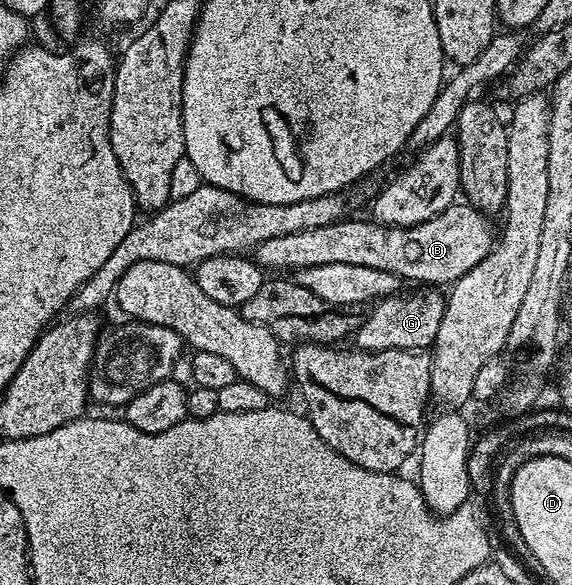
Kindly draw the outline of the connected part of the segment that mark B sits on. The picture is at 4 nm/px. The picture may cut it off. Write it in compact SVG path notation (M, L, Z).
M467 202L450 204L436 218L411 228L388 228L373 219L343 218L330 225L301 230L280 238L271 238L256 249L256 260L263 269L308 266L332 266L332 262L348 262L348 266L372 266L397 276L399 281L415 280L418 286L449 286L476 266L496 243L491 222Z

